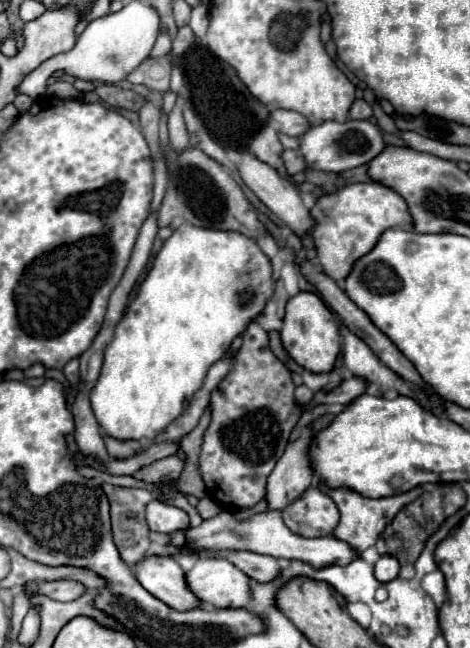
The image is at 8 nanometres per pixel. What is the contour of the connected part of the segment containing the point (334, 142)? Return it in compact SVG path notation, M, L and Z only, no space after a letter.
M325 121L321 125L311 127L307 133L299 137L299 153L303 155L307 169L313 171L331 171L331 173L343 173L353 167L365 165L383 149L383 131L377 129L377 125L369 121Z

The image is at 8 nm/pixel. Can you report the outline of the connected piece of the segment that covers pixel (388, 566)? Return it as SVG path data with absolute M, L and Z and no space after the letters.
M381 555L379 561L375 563L375 577L379 581L387 583L387 581L393 581L399 575L399 569L401 569L401 565L399 565L399 561L395 557Z

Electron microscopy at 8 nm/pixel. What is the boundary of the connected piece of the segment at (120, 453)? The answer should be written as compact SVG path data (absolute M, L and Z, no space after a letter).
M103 435L103 439L105 439L107 453L109 453L109 457L113 457L113 459L133 457L133 455L139 453L139 449L141 449L141 443L139 443L139 441L121 441L121 439L107 437L107 435Z

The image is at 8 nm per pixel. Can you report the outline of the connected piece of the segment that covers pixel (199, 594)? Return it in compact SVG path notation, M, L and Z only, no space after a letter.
M197 559L195 567L185 573L187 587L203 605L239 609L249 603L249 577L227 559Z

